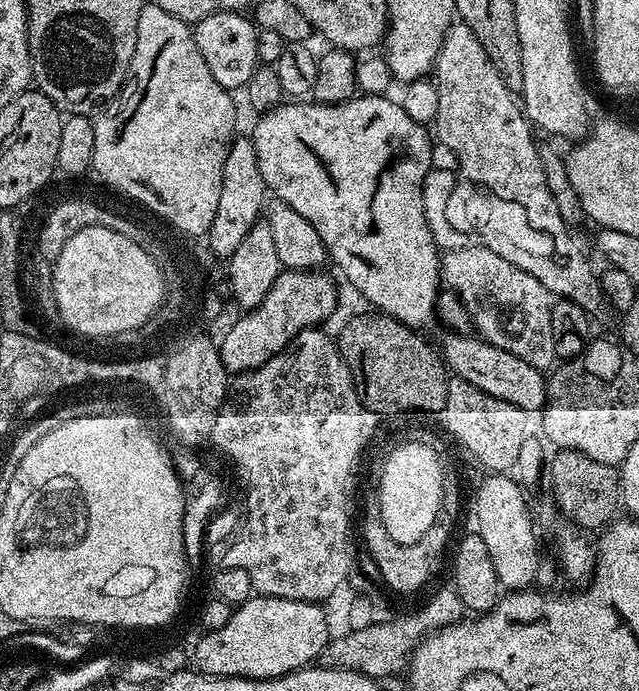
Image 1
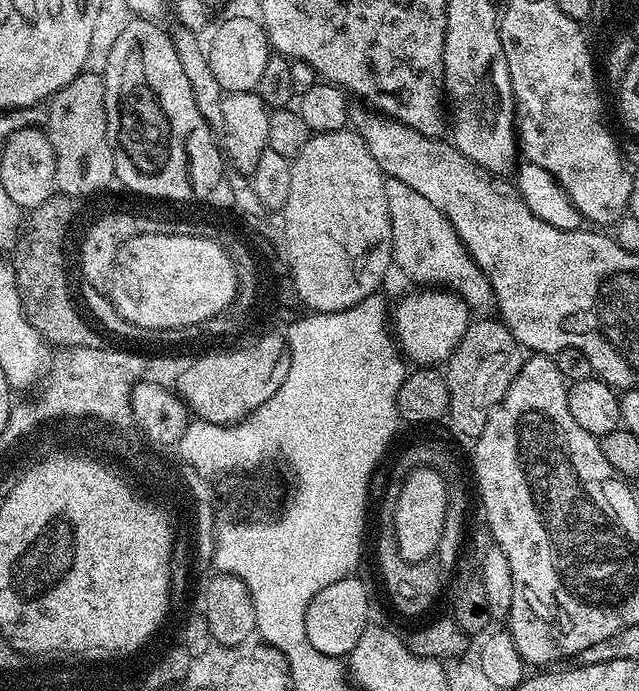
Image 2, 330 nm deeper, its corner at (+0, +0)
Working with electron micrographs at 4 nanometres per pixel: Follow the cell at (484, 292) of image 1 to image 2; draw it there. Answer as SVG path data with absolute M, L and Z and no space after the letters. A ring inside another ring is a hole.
M385 179L386 206L392 223L392 259L404 276L409 276L416 286L435 286L451 290L460 296L476 314L493 311L496 295L486 274L476 265L466 246L458 238L454 226L418 190L406 182Z

